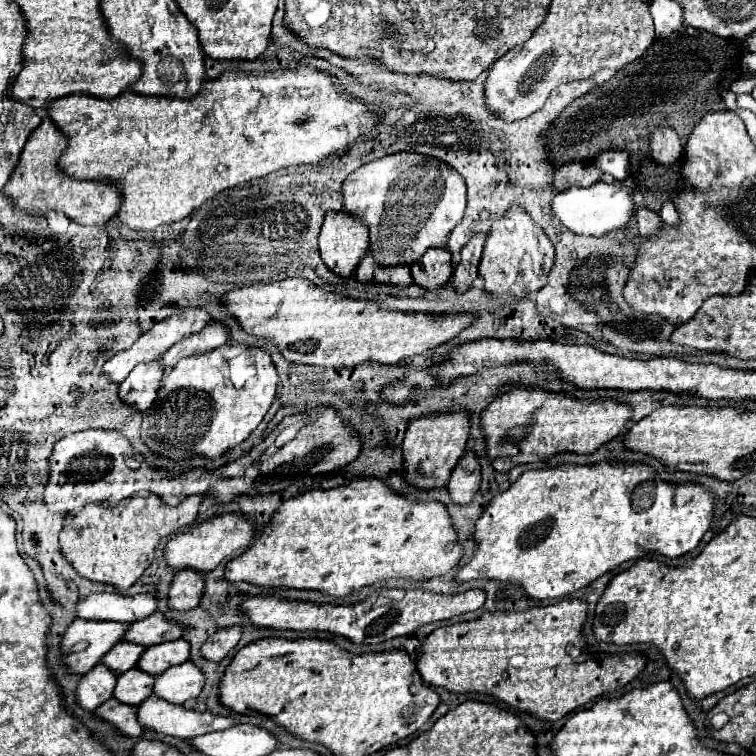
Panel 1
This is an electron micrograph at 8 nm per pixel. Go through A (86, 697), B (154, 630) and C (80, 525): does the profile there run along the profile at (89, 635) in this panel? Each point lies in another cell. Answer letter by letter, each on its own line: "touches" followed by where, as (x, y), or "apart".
A: touches (90, 669)
B: touches (124, 632)
C: apart

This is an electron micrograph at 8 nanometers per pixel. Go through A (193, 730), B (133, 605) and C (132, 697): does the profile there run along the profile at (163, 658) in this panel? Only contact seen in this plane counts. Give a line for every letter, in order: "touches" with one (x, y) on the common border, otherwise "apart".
A: apart
B: apart
C: touches (145, 671)

